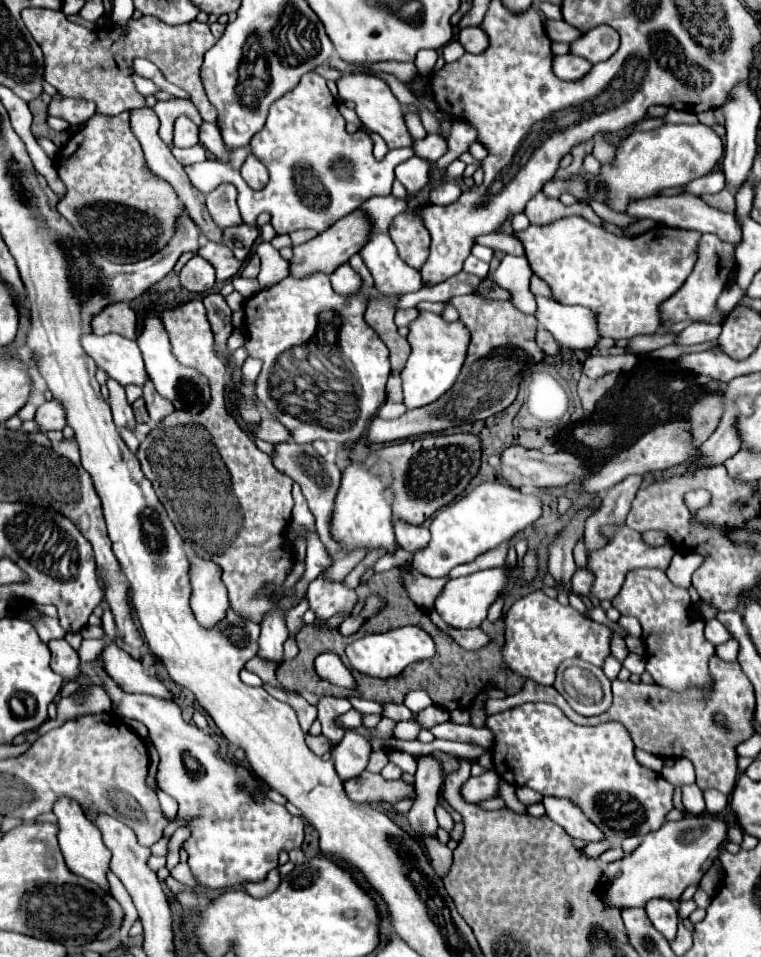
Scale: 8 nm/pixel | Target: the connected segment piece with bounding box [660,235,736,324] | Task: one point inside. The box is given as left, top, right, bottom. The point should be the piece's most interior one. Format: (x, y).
(697, 299)

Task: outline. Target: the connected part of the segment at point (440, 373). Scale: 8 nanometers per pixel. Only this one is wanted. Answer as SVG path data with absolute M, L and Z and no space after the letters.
M418 311L418 317L410 323L410 357L402 371L404 381L404 405L408 409L418 409L434 403L442 397L458 377L470 343L470 331L462 323L448 323L440 315L430 311Z

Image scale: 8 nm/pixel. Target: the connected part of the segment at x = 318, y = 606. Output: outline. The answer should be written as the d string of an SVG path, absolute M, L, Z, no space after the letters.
M322 571L308 587L308 601L318 619L330 619L338 611L352 611L358 595L342 581L326 581L326 571Z

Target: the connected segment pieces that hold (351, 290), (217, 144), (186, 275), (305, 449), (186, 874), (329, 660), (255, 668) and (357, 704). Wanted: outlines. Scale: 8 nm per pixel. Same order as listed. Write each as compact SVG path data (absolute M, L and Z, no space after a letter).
M340 265L332 275L330 275L330 281L332 281L332 287L336 289L336 293L340 295L354 295L358 293L360 285L362 285L362 279L360 275L350 267L350 265Z
M202 123L200 127L200 143L220 161L228 161L230 149L222 145L222 133L218 133L218 127L212 123Z
M194 255L180 271L180 283L184 289L192 293L206 293L214 287L216 283L216 273L214 267L202 259L200 255Z
M292 441L276 445L276 453L274 453L272 461L282 473L292 477L304 489L304 497L306 497L306 501L310 505L310 511L312 511L314 519L316 519L316 533L320 535L320 541L324 543L328 555L334 559L336 553L342 551L342 545L338 545L334 541L334 537L330 537L330 517L334 513L334 497L336 497L338 487L340 487L338 467L334 463L328 465L328 461L322 459L318 453L316 453L316 463L314 463L314 447L310 443L298 445L298 443L292 443Z
M181 847L179 851L180 855L180 863L170 871L170 875L174 877L174 879L178 879L182 885L186 885L186 887L198 887L198 881L194 881L194 877L192 877L192 873L190 873L190 867L186 865L188 855L186 851Z
M323 653L316 657L316 671L324 679L328 679L334 685L342 685L346 689L354 689L354 677L350 671L342 665L340 657L332 653Z
M254 657L246 663L245 668L248 669L249 671L256 673L264 683L268 683L272 686L280 687L281 689L283 689L284 691L290 694L297 695L296 692L285 688L277 680L276 670L278 668L278 665L276 665L276 663L271 661L264 661L262 659L259 659L258 657Z
M355 697L348 698L348 701L351 702L354 709L363 714L378 714L382 716L382 707L375 701L368 701Z

